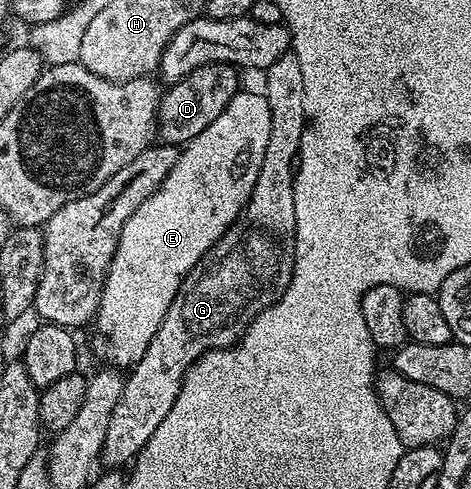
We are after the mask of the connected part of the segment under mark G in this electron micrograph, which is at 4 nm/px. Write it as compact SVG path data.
M293 51L280 55L280 59L276 59L276 63L272 63L264 70L264 77L266 77L264 96L272 115L272 131L268 135L268 151L264 151L264 163L260 163L260 175L256 175L256 187L252 187L252 195L248 199L248 203L242 208L241 215L234 220L228 232L198 260L196 267L192 267L192 271L180 283L180 291L176 291L176 299L172 299L172 303L168 307L168 315L164 315L164 323L160 323L160 331L156 331L156 335L152 335L152 343L148 343L142 358L125 374L120 403L116 403L116 411L112 411L112 419L108 422L108 429L104 431L104 443L100 452L101 464L106 464L103 466L107 470L118 471L129 466L144 447L144 443L148 443L148 439L152 439L152 431L156 431L156 427L160 427L160 423L164 423L164 415L168 415L168 411L172 411L172 403L176 403L176 395L180 395L182 376L187 373L190 366L195 365L198 358L203 353L209 353L211 349L228 349L237 345L242 339L243 330L254 320L254 316L257 313L263 313L269 305L274 304L290 282L290 276L294 270L294 170L298 160L298 148L302 142L302 133L306 130L304 79L300 76L300 63Z

